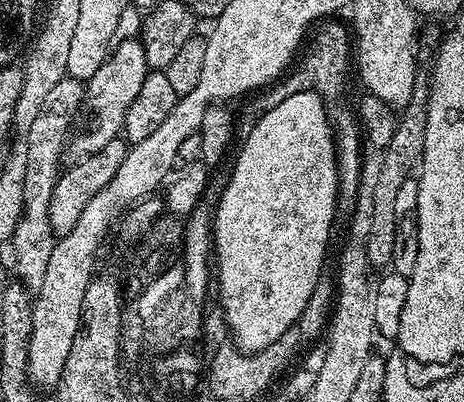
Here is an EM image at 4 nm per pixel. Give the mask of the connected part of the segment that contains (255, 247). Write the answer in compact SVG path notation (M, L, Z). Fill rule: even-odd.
M315 92L294 93L283 102L277 103L273 111L261 115L249 137L241 141L239 154L235 157L235 166L230 166L227 186L214 212L214 254L213 265L219 268L219 301L223 304L223 313L227 316L230 336L235 345L244 354L260 353L269 343L281 339L298 322L302 313L308 312L311 296L319 285L319 276L323 273L323 260L327 257L327 244L331 241L331 224L335 221L335 209L339 192L337 191L337 167L335 153L335 134L331 121L327 117L323 100Z

